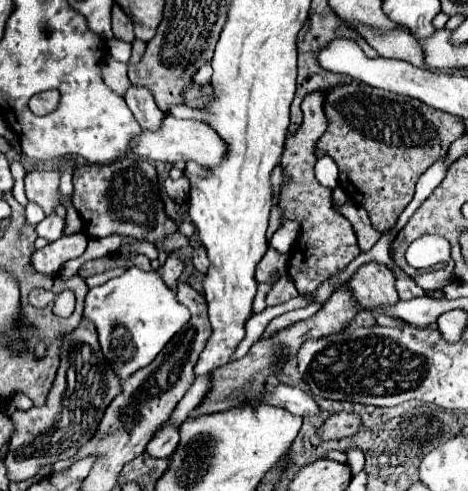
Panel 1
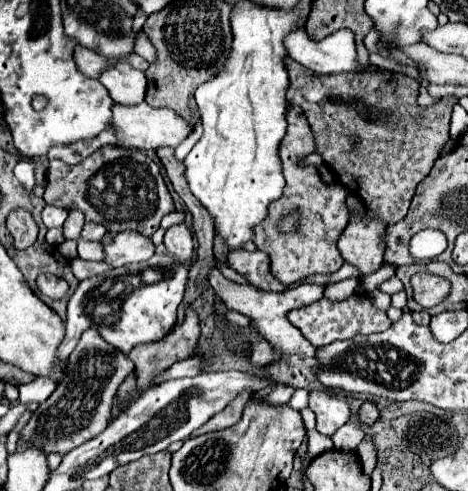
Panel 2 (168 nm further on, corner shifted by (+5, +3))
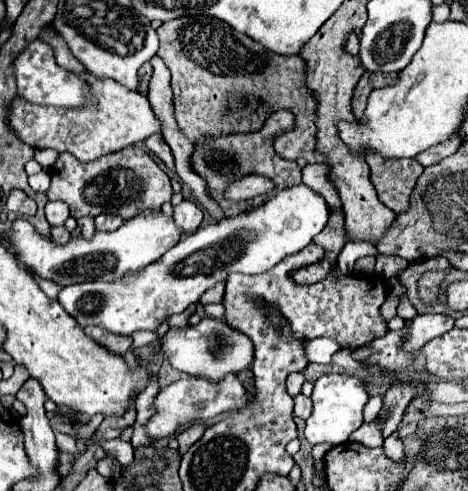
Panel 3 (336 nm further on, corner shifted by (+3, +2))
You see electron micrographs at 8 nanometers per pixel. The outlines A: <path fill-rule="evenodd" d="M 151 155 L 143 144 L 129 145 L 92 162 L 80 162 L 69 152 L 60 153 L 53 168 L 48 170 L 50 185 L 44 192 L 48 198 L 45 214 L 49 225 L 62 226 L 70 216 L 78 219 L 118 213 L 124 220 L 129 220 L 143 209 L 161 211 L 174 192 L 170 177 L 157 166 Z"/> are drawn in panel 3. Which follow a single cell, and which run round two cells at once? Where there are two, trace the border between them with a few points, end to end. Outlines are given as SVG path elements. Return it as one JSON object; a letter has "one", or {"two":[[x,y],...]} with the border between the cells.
{"A":{"two":[[48,201],[59,200],[64,202],[69,208],[70,215]]}}

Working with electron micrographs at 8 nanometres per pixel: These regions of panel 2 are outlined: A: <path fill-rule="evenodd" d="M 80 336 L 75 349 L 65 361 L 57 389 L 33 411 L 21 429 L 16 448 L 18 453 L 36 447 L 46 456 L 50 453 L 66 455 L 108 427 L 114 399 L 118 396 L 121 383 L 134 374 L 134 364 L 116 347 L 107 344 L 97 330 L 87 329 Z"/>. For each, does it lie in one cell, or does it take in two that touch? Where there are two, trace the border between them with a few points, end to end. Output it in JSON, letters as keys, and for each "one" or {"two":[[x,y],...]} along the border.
{"A":"one"}

